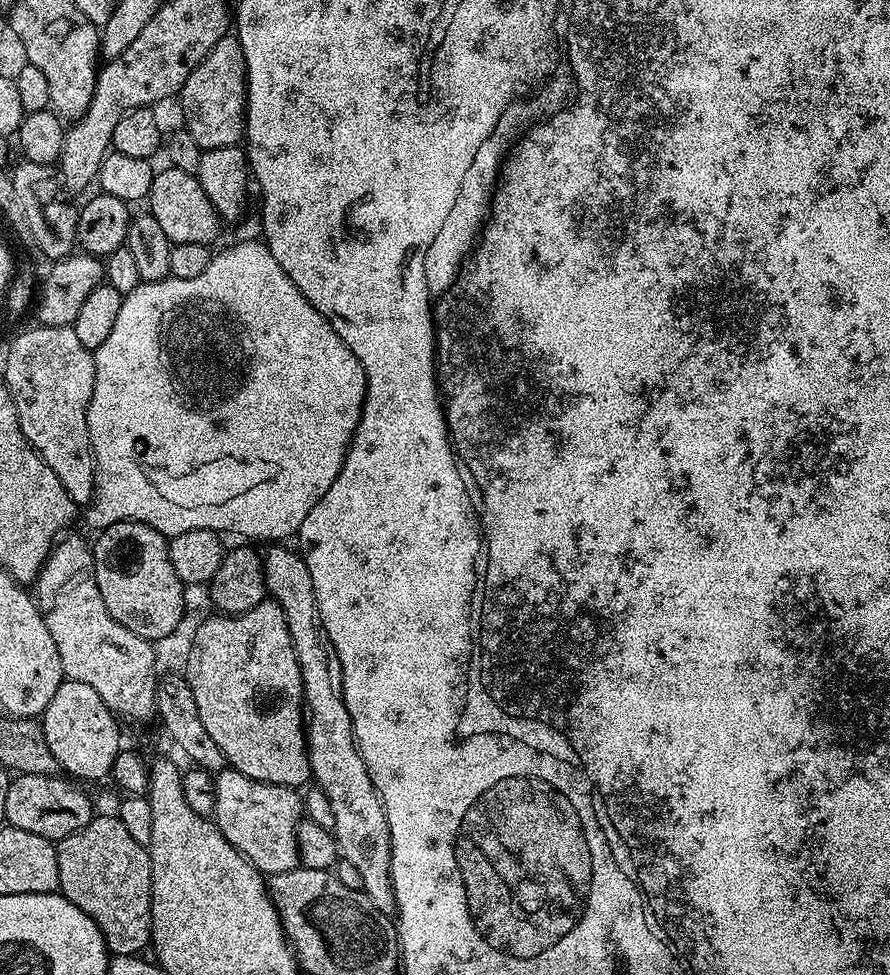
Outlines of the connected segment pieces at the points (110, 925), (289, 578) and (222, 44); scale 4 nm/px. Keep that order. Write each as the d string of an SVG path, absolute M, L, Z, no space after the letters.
M93 815L82 830L56 844L59 891L102 930L112 956L143 953L152 939L152 863L145 845L134 842L119 815Z
M272 546L264 557L264 586L267 595L282 606L282 614L286 618L286 626L290 630L290 642L294 646L294 654L298 658L298 666L302 674L302 690L304 691L303 707L306 709L306 739L308 741L308 761L312 767L311 779L315 787L326 794L330 802L330 810L334 814L334 826L331 831L336 838L336 846L342 860L356 871L359 887L378 906L378 910L392 914L396 911L396 898L392 893L392 839L390 826L386 822L384 803L376 793L374 782L366 770L366 762L356 748L356 736L352 732L350 710L346 710L344 683L342 682L342 662L338 662L338 654L333 650L324 633L324 623L318 614L318 602L314 598L314 582L310 582L310 570L306 566L303 555L299 551L291 552L288 546Z
M229 34L221 38L190 70L190 78L180 87L178 101L180 112L184 115L183 127L198 142L201 150L237 146L244 139L244 111L248 101L248 79L246 78L246 62L242 54L242 46L235 35Z

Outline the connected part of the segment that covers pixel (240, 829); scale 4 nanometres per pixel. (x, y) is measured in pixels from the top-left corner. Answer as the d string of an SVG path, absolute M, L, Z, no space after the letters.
M228 766L215 773L214 819L218 830L259 872L273 876L300 864L296 826L302 819L302 796L297 789L258 782Z

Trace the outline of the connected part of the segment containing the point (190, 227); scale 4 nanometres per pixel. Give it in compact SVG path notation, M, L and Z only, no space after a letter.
M164 166L161 172L159 169L153 175L146 197L146 208L154 218L158 218L166 238L173 244L198 242L211 245L212 239L219 234L222 227L220 215L214 210L210 198L206 198L206 190L202 190L196 175L171 166Z

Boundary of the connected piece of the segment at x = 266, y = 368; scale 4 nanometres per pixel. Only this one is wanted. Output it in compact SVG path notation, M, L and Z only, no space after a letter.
M244 240L241 244L232 244L221 252L217 251L210 266L206 266L198 278L169 276L167 280L149 284L142 282L124 296L118 318L110 334L106 334L106 342L94 350L96 377L88 407L88 429L92 457L96 463L96 494L87 509L88 524L93 530L119 520L133 520L154 526L154 530L169 538L186 534L186 530L210 530L221 534L237 532L248 542L284 542L287 536L295 537L299 533L302 522L306 522L306 514L310 514L310 510L318 506L318 498L334 486L364 409L368 393L366 374L350 346L338 338L328 319L310 306L302 290L290 282L286 270L278 266L267 244L256 240Z

